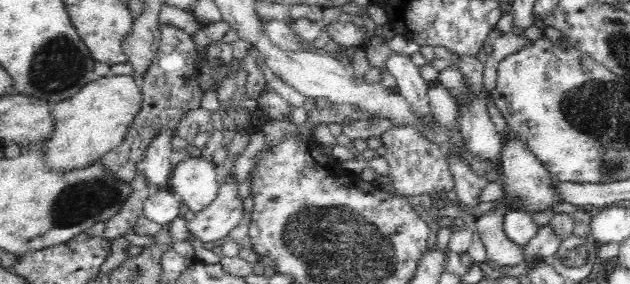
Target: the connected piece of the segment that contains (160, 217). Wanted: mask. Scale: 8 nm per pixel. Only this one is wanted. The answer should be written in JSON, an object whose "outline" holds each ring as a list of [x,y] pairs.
{"outline":[[[169,188],[160,191],[152,191],[144,200],[143,212],[146,218],[160,226],[169,224],[178,217],[181,200]]]}

